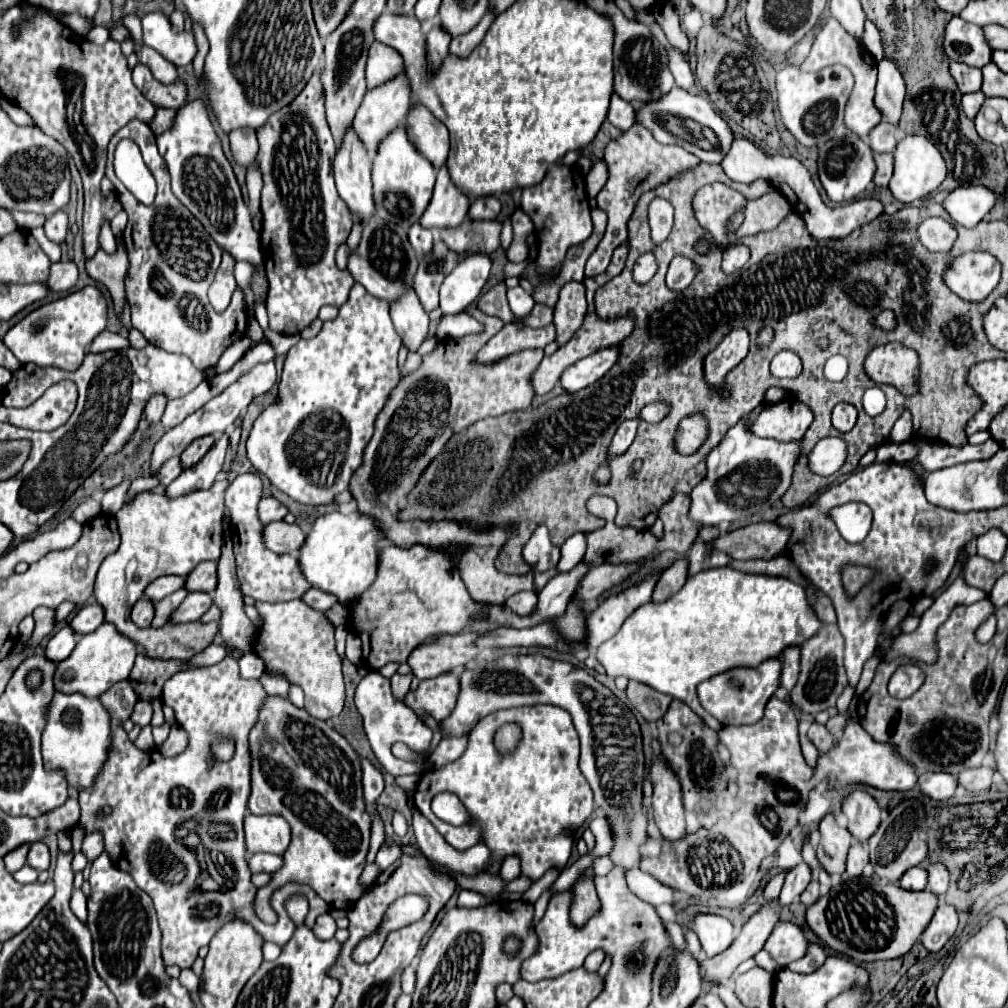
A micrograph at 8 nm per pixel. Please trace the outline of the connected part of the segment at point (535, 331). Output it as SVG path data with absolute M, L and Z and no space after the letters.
M506 324L478 354L478 360L482 364L500 360L512 352L526 350L526 348L544 348L556 338L554 324L548 324L544 328L518 328L514 324Z

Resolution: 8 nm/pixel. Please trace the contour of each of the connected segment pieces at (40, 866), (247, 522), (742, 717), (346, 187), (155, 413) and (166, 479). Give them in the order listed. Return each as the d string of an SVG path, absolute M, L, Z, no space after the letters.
M34 842L34 844L30 844L28 866L32 866L32 868L38 870L38 872L48 870L48 866L50 866L50 852L48 852L48 846L46 846L44 842Z
M256 474L238 476L226 490L226 508L232 518L232 538L236 554L236 572L242 594L262 602L288 602L300 598L312 588L298 570L298 558L288 554L274 554L262 542L262 522L258 520L258 502L262 498L262 480Z
M764 660L764 664L756 668L732 668L730 672L722 672L720 676L712 676L712 680L704 680L698 684L696 692L700 696L702 708L720 720L724 726L740 726L754 724L764 716L766 702L780 686L780 660Z
M350 126L336 150L334 178L342 200L364 222L374 214L370 168L372 162L368 158L368 150L364 150L362 140Z
M156 394L152 400L148 400L144 412L146 412L146 418L148 418L150 424L156 424L162 418L164 408L166 408L166 402L168 402L168 398L166 396L160 396L160 394Z
M168 458L154 474L156 480L160 480L162 486L168 486L172 480L176 480L180 476L182 468L180 468L180 458Z

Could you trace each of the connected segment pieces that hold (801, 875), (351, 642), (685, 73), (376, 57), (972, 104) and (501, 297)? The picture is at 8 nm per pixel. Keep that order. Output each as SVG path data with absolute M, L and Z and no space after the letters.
M804 862L798 864L796 868L792 868L786 874L786 880L784 880L778 904L780 906L790 906L792 902L796 902L800 898L800 894L806 890L810 880L812 880L812 872L810 872L810 868Z
M352 631L348 633L346 638L345 655L352 664L360 664L362 662L361 640Z
M668 50L668 66L676 78L676 86L680 86L684 90L694 90L696 78L694 78L690 66L684 62L680 50Z
M374 42L368 52L368 64L366 64L368 88L380 86L382 82L396 76L400 70L402 70L402 56L394 48Z
M970 92L970 94L964 94L964 96L962 96L962 108L964 108L966 116L974 120L974 118L976 118L976 112L980 110L980 104L984 104L984 100L986 100L984 92Z
M498 284L494 286L490 292L482 294L478 298L478 308L486 314L492 314L492 316L498 316L502 318L504 322L512 322L512 310L508 308L508 302L506 302L506 286L504 284Z

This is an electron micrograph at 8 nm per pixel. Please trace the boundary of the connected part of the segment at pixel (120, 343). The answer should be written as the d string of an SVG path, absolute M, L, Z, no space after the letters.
M108 330L100 332L100 336L96 336L96 340L92 340L92 346L90 346L90 352L104 352L104 350L120 350L120 348L126 348L128 346L128 340L118 336L118 334L112 334Z

